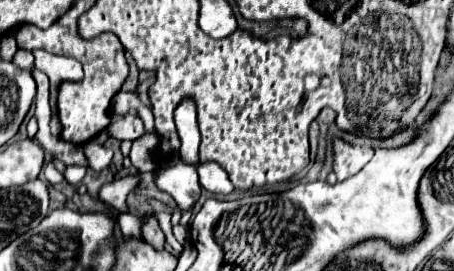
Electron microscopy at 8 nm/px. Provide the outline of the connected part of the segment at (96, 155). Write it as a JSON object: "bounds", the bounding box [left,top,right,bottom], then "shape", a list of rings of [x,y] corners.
{"bounds":[83,141,113,171],"shape":[[[91,141],[83,145],[83,151],[85,151],[85,155],[87,155],[87,159],[89,159],[89,163],[95,171],[103,171],[105,167],[109,167],[109,163],[113,159],[111,149],[107,149],[103,145],[97,145],[97,143],[91,143]]]}

